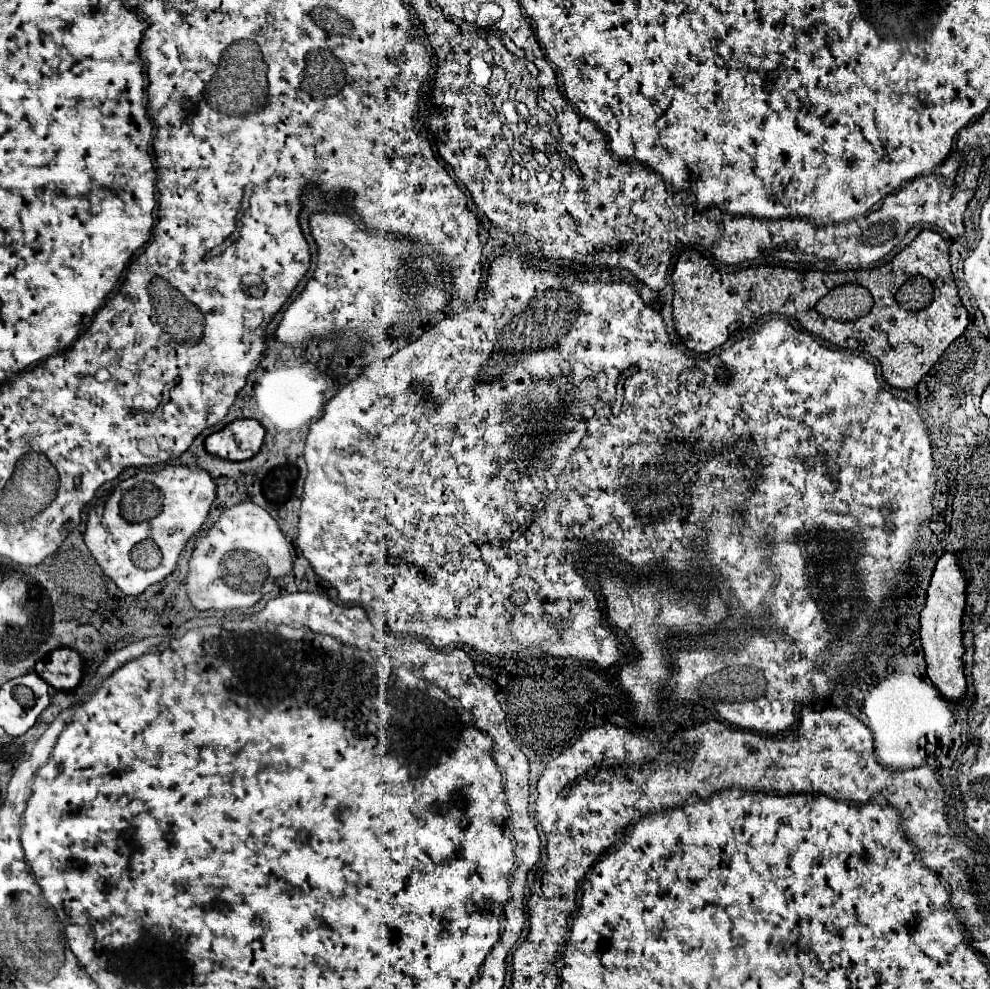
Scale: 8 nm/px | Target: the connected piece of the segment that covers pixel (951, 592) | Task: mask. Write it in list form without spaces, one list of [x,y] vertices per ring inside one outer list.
[[[947,552],[940,556],[936,563],[932,582],[928,586],[926,606],[920,612],[920,638],[922,648],[928,664],[928,676],[932,684],[940,690],[940,694],[950,700],[958,702],[966,696],[966,676],[964,676],[964,644],[962,644],[962,616],[966,608],[966,586],[968,580],[958,564],[958,558]]]

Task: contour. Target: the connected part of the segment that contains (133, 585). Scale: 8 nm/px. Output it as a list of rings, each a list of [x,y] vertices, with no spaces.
[[[168,466],[158,472],[142,470],[136,476],[122,480],[112,490],[100,516],[96,514],[94,508],[90,510],[84,542],[92,552],[92,556],[96,558],[98,566],[104,570],[104,574],[112,578],[124,594],[138,596],[148,586],[160,582],[162,578],[166,578],[176,570],[178,558],[184,552],[188,540],[198,536],[202,530],[202,524],[206,522],[210,504],[214,502],[214,490],[216,490],[216,484],[212,476],[204,470],[192,470],[186,466]]]

